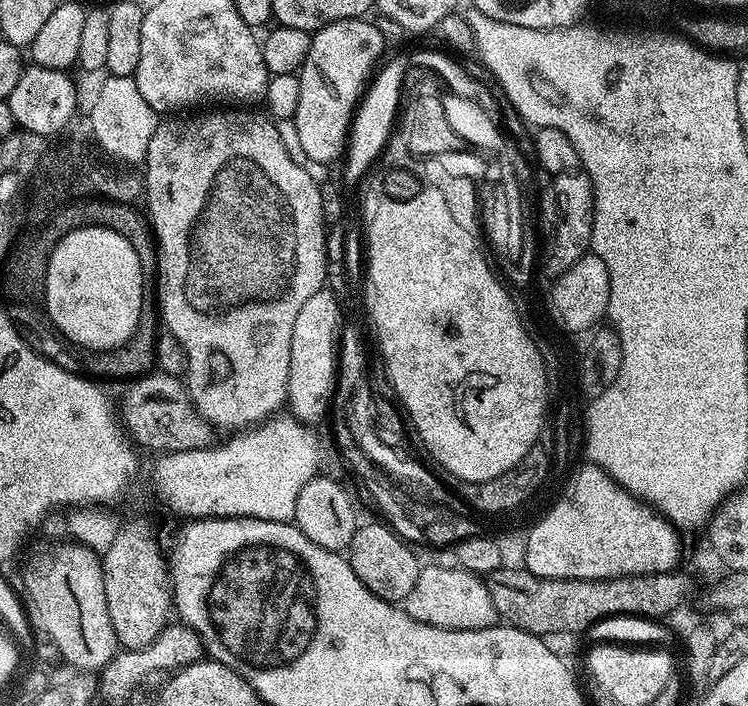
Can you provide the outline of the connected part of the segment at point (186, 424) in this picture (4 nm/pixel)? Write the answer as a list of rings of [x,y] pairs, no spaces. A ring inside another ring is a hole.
[[[157,371],[137,379],[132,386],[124,396],[122,414],[131,437],[141,449],[153,448],[156,454],[167,454],[209,447],[210,426],[197,415],[180,376]]]

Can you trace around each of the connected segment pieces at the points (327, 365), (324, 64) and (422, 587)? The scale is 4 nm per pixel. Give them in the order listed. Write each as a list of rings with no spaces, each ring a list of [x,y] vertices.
[[[328,286],[320,288],[298,310],[298,319],[294,321],[294,338],[290,338],[290,378],[288,379],[287,407],[291,415],[305,424],[315,425],[329,415],[332,394],[336,391],[336,365],[338,363],[338,337],[341,335],[341,312],[335,294]]]
[[[357,18],[327,24],[311,33],[311,38],[306,62],[298,73],[300,93],[294,119],[302,150],[306,150],[314,162],[331,165],[332,160],[345,155],[354,113],[377,67],[376,59],[384,52],[384,36],[368,18]]]
[[[444,562],[439,563],[425,563],[421,567],[418,582],[414,582],[414,590],[410,590],[410,594],[406,594],[402,601],[404,613],[426,626],[442,630],[469,632],[493,627],[498,617],[487,583],[472,572],[451,567]]]

